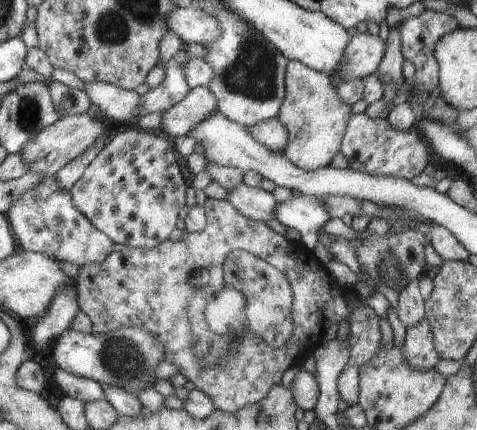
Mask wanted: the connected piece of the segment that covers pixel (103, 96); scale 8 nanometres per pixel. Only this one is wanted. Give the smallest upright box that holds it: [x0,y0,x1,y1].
[84,82,142,122]

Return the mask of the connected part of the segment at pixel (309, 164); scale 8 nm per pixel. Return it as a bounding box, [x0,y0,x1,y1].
[278,61,350,171]

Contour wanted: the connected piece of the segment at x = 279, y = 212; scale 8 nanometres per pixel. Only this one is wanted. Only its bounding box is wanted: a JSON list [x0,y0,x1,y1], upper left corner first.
[274,195,333,251]

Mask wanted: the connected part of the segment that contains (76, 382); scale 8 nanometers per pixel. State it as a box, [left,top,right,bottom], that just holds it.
[54,370,104,402]

